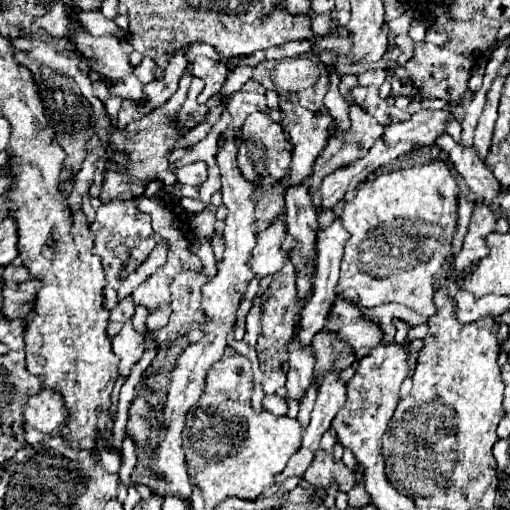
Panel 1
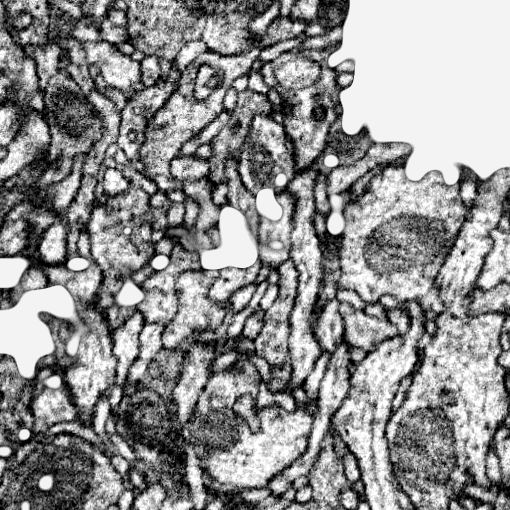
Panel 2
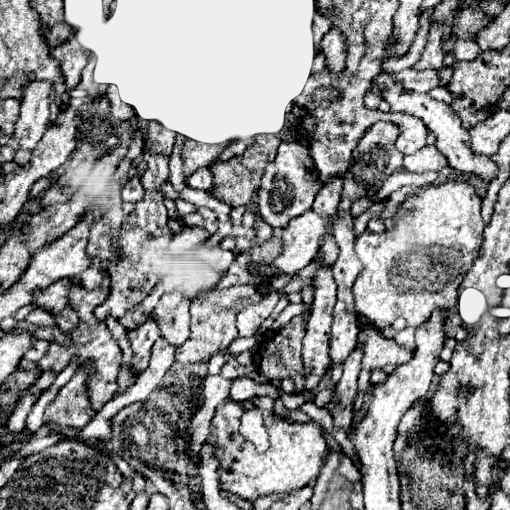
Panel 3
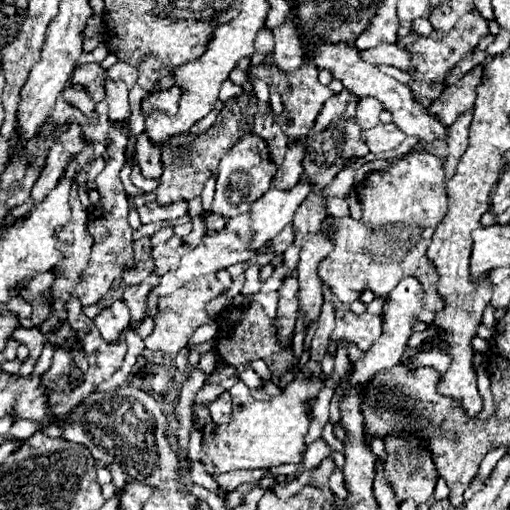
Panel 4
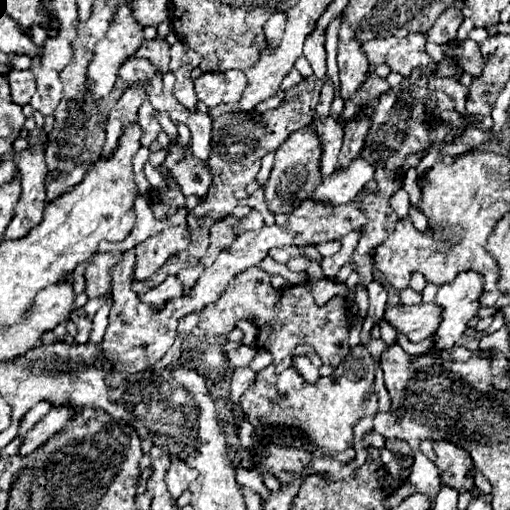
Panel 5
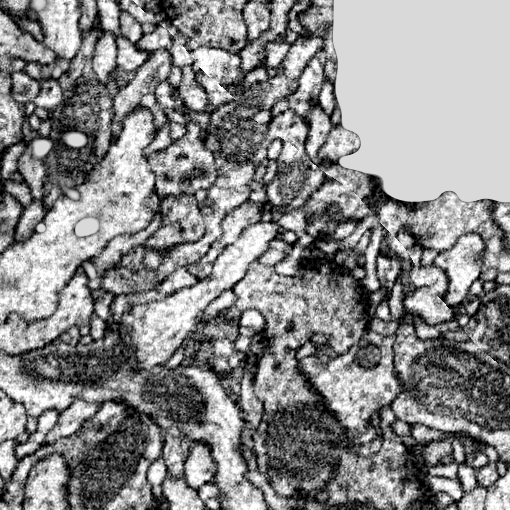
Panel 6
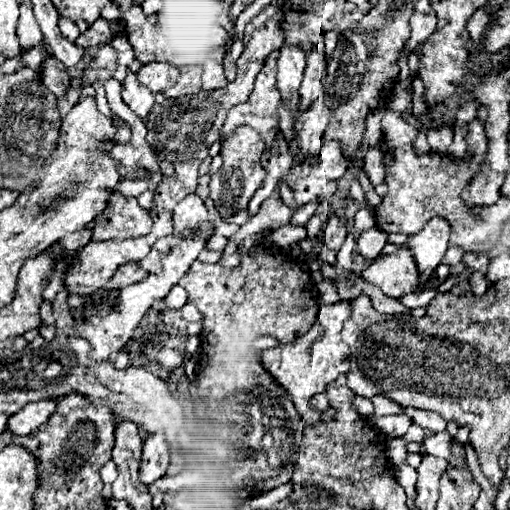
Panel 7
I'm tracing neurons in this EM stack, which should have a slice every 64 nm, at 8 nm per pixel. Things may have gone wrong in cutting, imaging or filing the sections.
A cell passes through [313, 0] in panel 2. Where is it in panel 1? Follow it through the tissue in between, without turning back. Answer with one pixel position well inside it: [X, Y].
[298, 1]

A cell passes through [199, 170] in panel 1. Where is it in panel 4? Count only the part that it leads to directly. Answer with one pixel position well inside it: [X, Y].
[148, 156]

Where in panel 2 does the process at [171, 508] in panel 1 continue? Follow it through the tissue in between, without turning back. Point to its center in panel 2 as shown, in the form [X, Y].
[174, 508]

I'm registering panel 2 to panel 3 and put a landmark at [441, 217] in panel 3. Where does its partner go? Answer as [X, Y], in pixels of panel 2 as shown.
[423, 188]

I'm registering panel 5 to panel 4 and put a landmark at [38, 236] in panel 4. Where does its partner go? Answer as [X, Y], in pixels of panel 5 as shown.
[91, 214]

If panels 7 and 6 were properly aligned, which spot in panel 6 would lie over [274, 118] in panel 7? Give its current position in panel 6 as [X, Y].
[319, 109]

